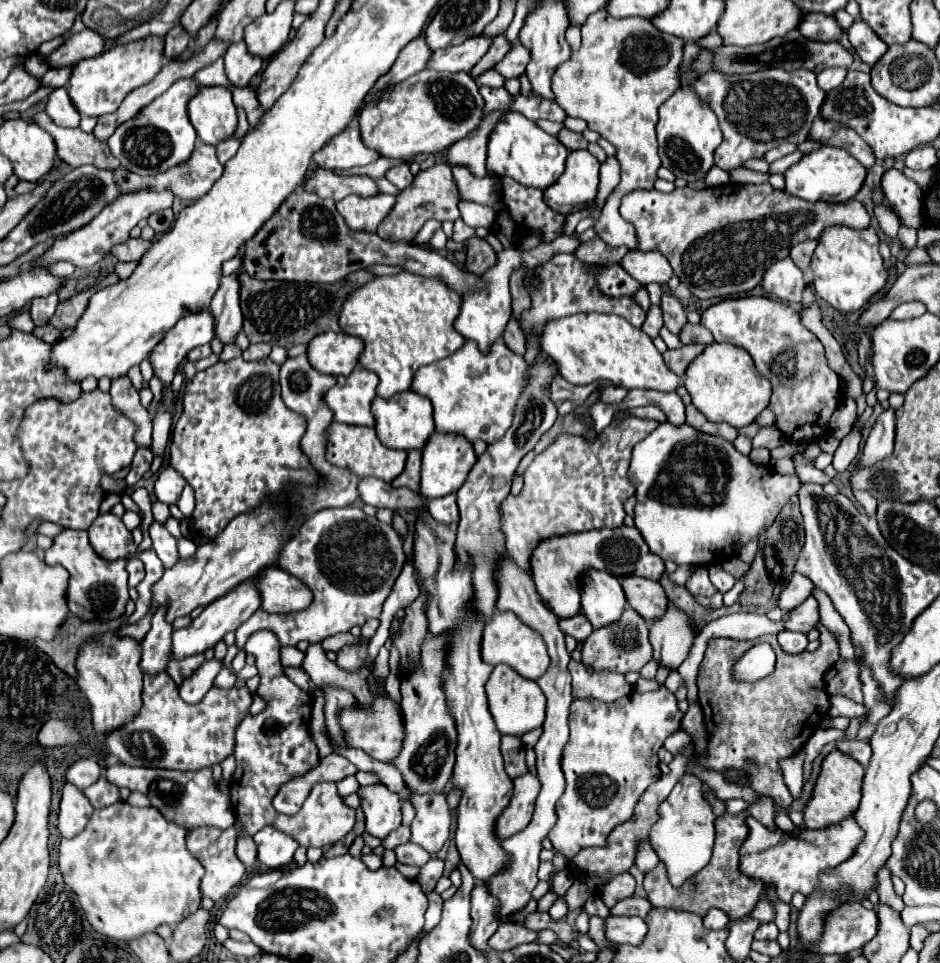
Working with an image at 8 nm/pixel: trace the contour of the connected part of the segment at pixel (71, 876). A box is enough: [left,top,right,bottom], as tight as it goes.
[58,802,204,942]

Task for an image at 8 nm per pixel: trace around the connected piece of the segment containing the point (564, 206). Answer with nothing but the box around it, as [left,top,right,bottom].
[544,150,598,214]

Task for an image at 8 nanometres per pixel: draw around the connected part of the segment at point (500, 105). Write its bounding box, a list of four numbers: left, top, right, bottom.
[480,86,512,116]

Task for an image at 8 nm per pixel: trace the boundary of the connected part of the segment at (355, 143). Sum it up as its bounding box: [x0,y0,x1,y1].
[312,122,380,170]

